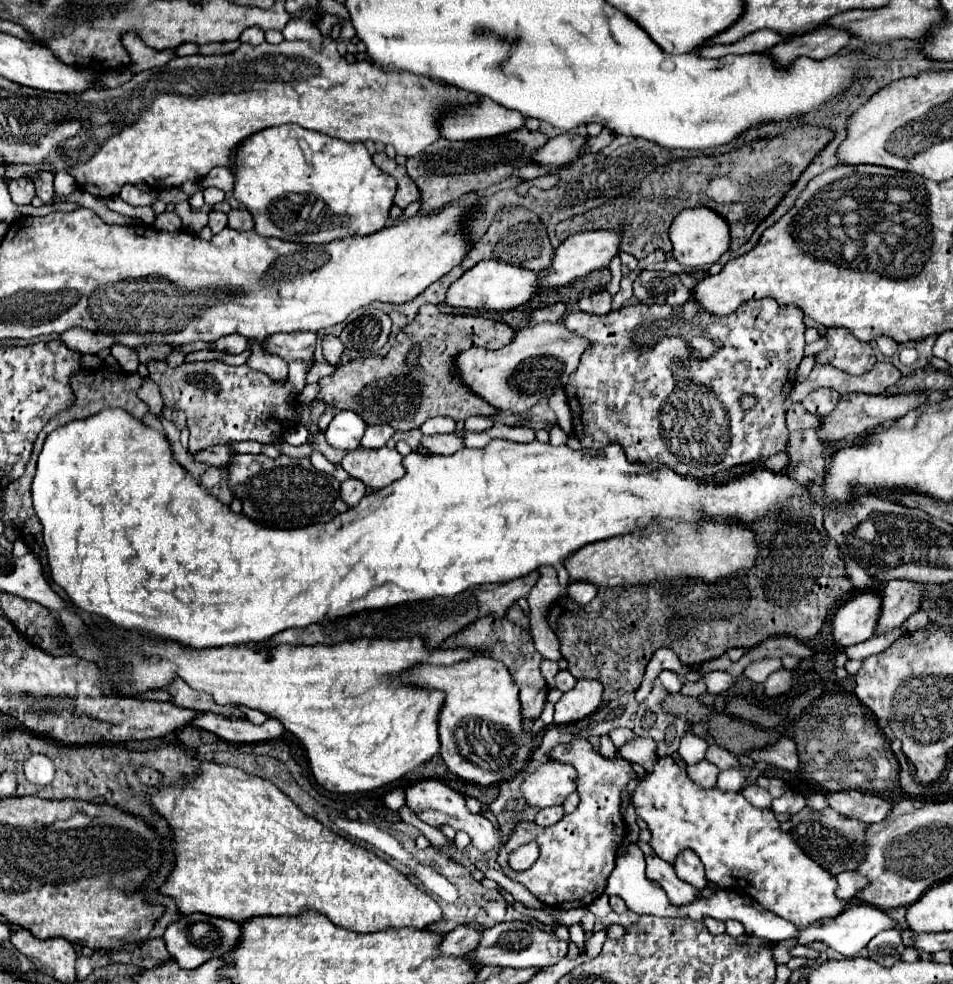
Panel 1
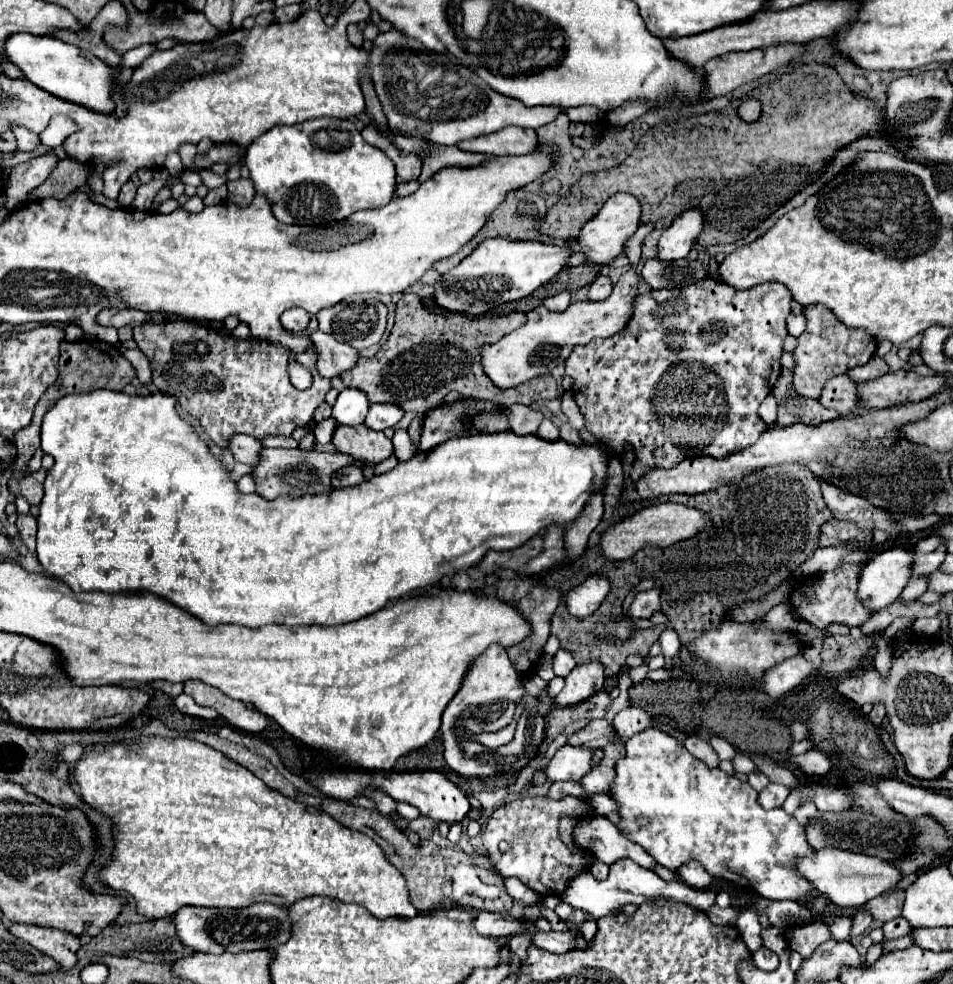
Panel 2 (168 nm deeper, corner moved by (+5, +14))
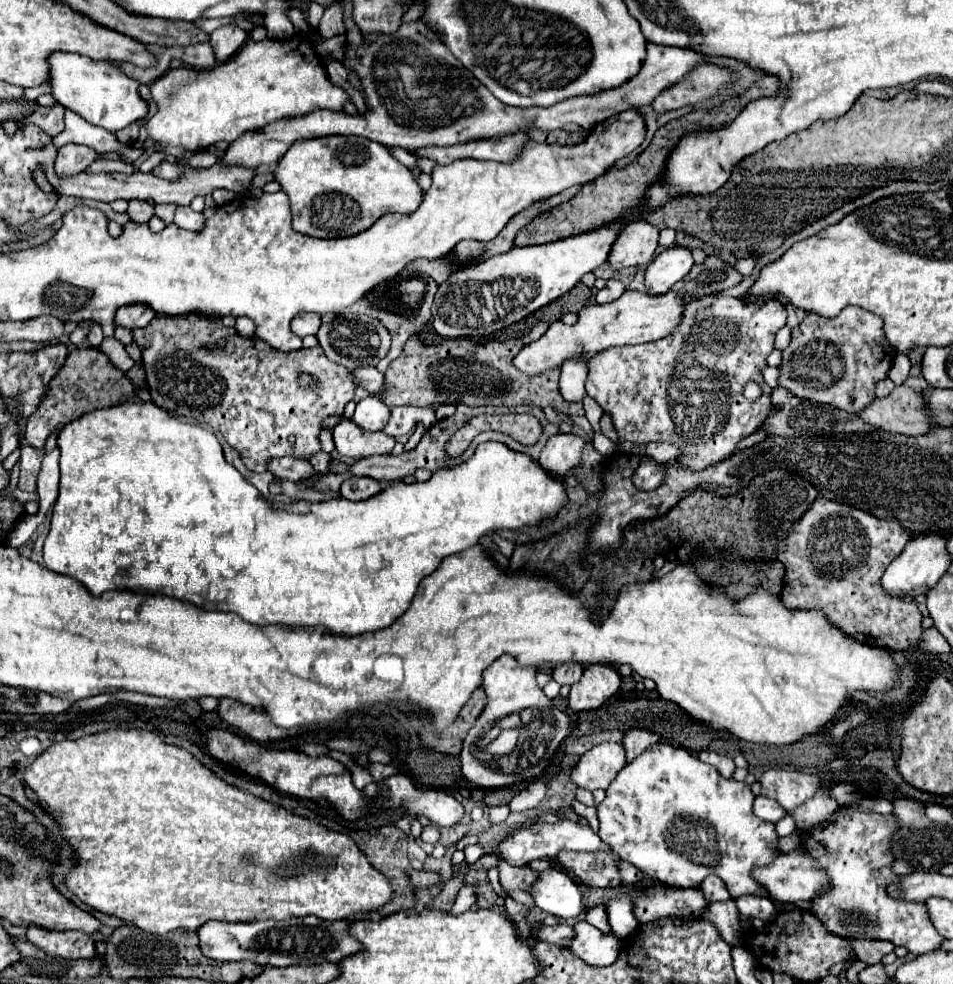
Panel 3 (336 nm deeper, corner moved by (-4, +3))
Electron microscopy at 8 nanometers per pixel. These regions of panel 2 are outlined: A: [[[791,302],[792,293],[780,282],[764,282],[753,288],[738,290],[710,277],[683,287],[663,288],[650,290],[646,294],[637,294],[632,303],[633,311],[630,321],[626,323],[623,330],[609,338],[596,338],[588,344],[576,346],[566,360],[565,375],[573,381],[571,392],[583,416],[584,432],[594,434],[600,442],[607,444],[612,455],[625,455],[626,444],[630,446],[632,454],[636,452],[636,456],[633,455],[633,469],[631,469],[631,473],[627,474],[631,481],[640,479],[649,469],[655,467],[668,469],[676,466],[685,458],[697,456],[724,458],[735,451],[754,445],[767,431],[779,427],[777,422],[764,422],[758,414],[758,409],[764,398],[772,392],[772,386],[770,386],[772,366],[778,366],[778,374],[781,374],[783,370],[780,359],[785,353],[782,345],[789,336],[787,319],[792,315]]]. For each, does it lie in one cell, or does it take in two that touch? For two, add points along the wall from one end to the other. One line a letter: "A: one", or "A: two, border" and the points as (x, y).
A: one

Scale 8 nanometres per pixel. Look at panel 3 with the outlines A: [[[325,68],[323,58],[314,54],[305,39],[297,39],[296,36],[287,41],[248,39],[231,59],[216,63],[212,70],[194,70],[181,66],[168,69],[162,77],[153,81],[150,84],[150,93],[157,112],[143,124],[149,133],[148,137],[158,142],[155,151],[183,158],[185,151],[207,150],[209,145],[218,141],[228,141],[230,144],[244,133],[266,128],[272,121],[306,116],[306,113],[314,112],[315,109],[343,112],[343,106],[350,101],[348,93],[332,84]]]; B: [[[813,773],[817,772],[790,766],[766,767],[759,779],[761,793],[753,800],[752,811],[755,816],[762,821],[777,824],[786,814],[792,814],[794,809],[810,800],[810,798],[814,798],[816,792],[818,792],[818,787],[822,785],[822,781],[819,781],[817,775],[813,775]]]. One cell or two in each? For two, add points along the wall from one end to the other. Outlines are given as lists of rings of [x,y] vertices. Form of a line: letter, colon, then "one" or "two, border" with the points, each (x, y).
A: one
B: two, border (760, 795), (772, 798), (786, 813)

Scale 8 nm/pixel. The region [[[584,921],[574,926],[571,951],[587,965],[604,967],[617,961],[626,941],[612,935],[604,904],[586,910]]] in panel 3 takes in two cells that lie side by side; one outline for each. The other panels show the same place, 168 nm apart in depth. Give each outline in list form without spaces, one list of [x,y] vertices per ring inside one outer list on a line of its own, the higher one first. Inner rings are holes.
[[[604,904],[597,905],[597,907],[593,907],[586,910],[585,921],[587,924],[593,925],[593,927],[599,929],[601,933],[604,934],[612,934],[611,925],[608,924],[608,913]]]
[[[584,920],[574,926],[574,938],[570,948],[574,956],[585,961],[587,965],[604,967],[617,961],[625,943],[626,941],[612,934],[601,933]]]

